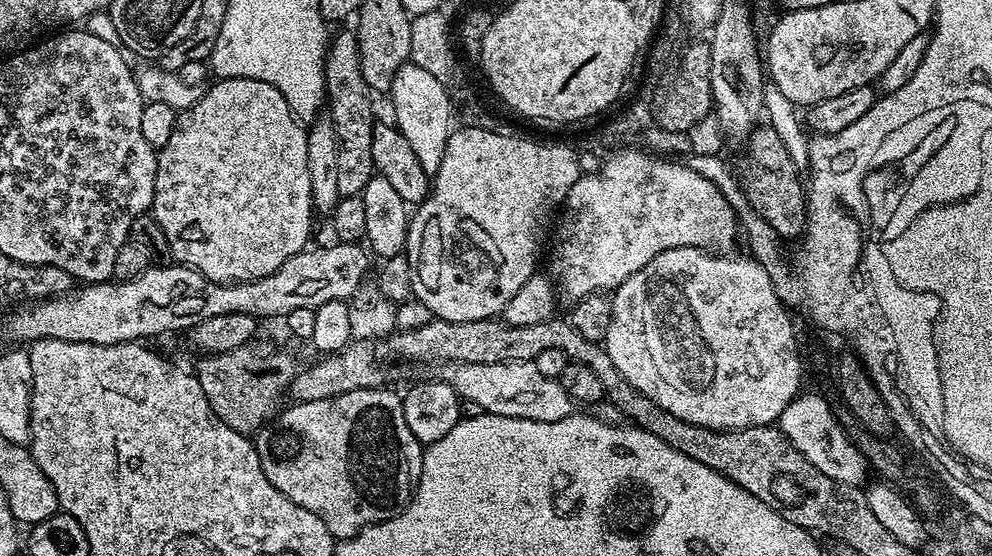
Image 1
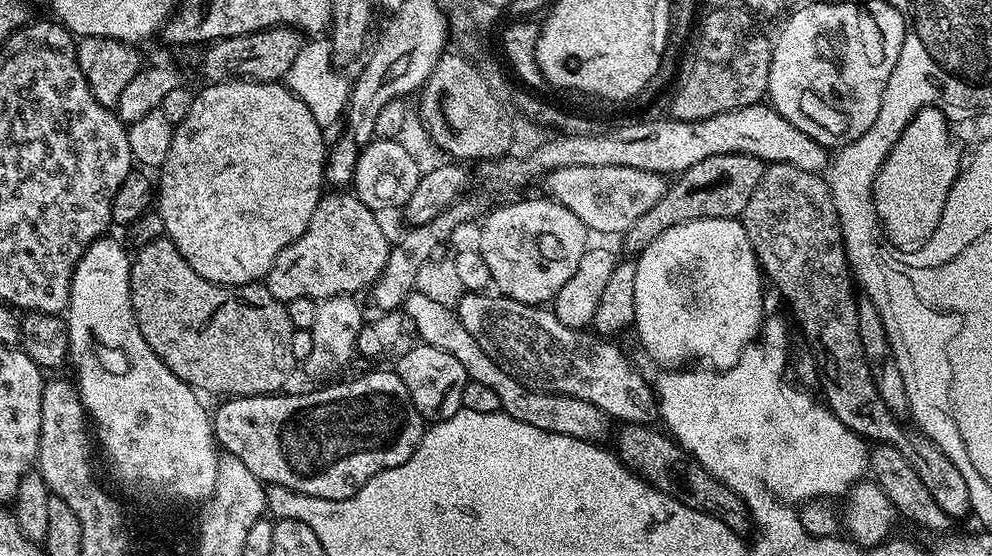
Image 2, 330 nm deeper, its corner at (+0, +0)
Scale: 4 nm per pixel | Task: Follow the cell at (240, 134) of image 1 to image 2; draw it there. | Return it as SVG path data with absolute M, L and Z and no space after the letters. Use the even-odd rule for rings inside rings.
M225 78L219 82L209 83L204 89L199 89L194 98L194 106L190 106L190 114L182 118L180 124L172 129L172 141L170 142L170 154L166 154L166 162L158 170L158 211L167 239L178 246L182 258L215 284L255 284L267 277L272 263L304 233L306 226L310 226L310 218L318 206L322 193L326 188L324 179L324 161L326 159L326 144L324 148L325 133L314 122L314 114L306 110L306 102L299 100L291 90L283 83L261 83L258 80Z

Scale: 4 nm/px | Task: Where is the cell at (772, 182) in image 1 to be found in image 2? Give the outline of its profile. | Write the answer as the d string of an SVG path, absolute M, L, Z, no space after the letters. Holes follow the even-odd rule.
M769 163L754 194L750 194L750 202L746 202L742 223L763 275L770 281L771 287L773 284L788 299L796 314L796 320L800 323L809 346L812 347L809 348L811 355L818 358L818 376L822 384L824 380L823 399L831 412L851 432L864 437L865 441L889 444L898 449L902 458L906 458L906 462L914 466L914 474L922 478L922 483L925 484L926 490L930 490L934 502L938 502L938 506L942 506L942 510L946 510L948 516L967 517L972 507L970 490L966 490L962 473L954 467L950 458L946 458L946 454L942 454L942 450L938 450L938 446L934 446L934 442L930 442L930 438L926 438L915 427L907 428L904 422L894 418L886 402L880 400L878 390L874 386L870 366L866 366L866 358L862 354L862 338L858 338L858 292L854 287L854 277L849 268L842 230L827 179L810 170L798 170L798 166Z

